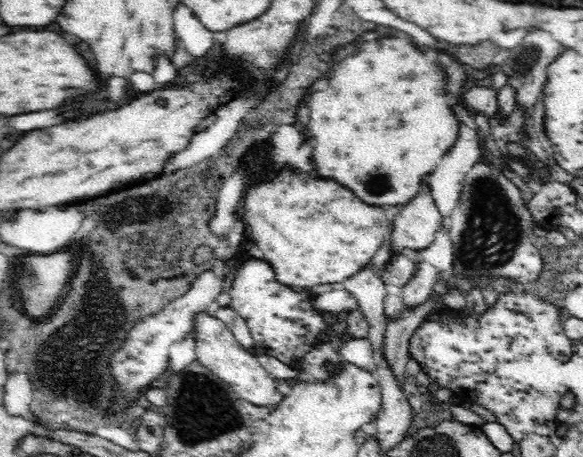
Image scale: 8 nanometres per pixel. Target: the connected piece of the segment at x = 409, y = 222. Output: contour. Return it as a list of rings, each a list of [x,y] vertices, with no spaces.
[[[421,181],[417,194],[393,216],[391,254],[403,248],[420,251],[429,247],[441,230],[441,213],[433,202],[429,185]]]

